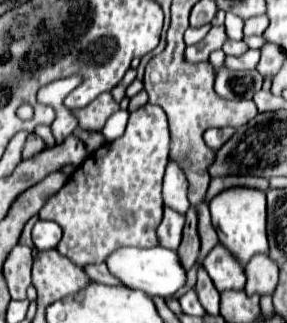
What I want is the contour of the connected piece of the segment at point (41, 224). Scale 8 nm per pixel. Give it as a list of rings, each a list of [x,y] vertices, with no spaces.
[[[38,220],[32,230],[32,242],[36,250],[56,248],[62,238],[62,228],[52,220]]]

